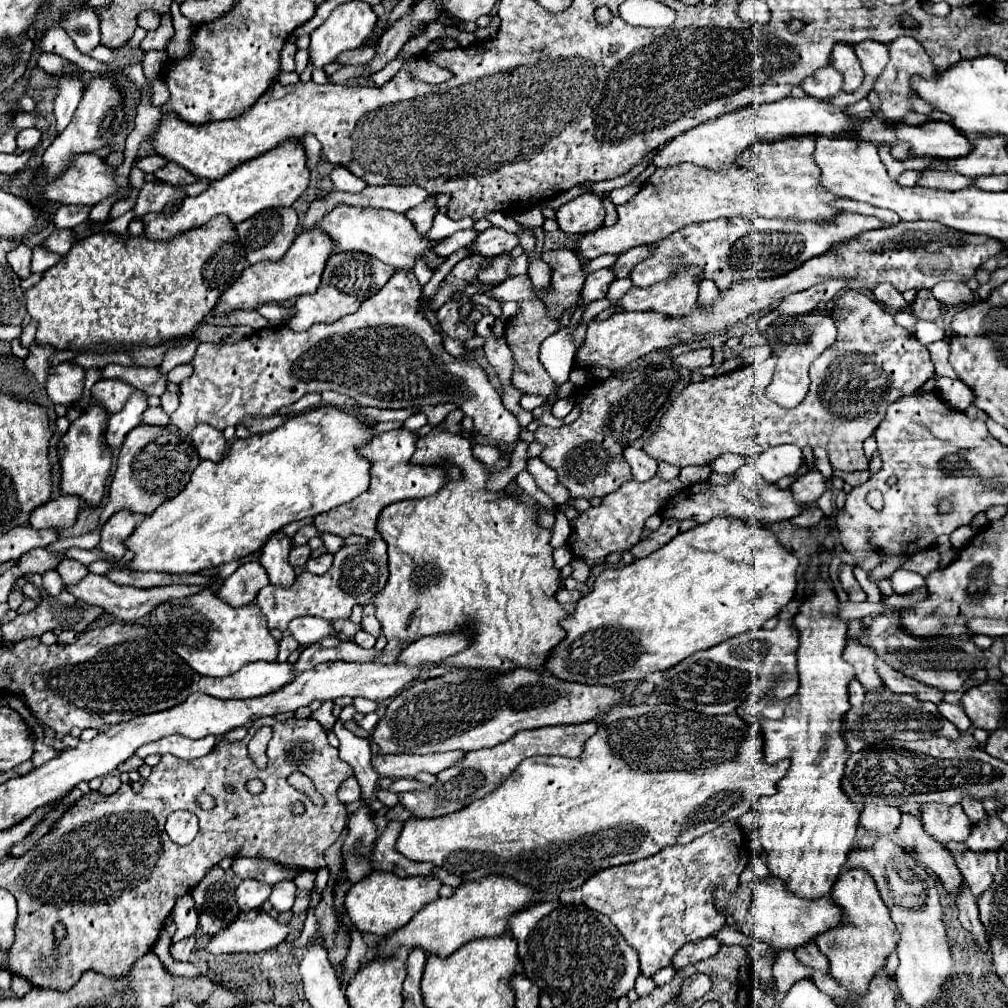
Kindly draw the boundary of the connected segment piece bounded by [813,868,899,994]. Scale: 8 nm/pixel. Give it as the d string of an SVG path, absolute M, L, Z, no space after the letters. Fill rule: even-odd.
M863 868L843 870L835 880L829 896L843 910L841 926L821 932L819 936L815 936L813 942L827 956L831 976L841 982L849 992L865 994L871 978L877 974L879 968L885 966L887 954L895 950L899 932L875 888L875 882L871 880L871 874L863 872Z

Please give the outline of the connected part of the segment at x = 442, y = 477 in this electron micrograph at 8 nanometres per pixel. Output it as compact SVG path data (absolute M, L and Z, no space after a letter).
M399 428L399 430L389 430L389 432L383 432L383 434L377 434L367 444L359 446L357 452L371 462L371 486L369 486L369 490L365 490L355 500L341 504L339 508L333 508L331 512L315 516L313 526L319 532L329 532L329 534L335 534L335 536L341 536L341 538L347 538L347 536L353 536L353 534L371 538L377 532L375 522L377 522L381 508L385 508L393 502L399 502L399 500L413 500L413 498L431 496L449 478L459 476L457 468L433 468L433 466L423 468L423 466L409 464L409 458L415 452L417 438L419 436L415 432Z

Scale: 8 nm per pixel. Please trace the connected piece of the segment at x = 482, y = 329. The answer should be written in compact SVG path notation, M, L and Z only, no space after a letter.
M485 314L485 316L483 316L483 320L481 320L479 324L475 324L475 334L489 338L489 336L491 336L491 328L493 328L493 322L495 322L495 318L493 318L491 314Z

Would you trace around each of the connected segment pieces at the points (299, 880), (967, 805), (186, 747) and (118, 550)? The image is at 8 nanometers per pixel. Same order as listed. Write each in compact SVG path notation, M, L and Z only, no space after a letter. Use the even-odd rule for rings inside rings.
M301 870L294 878L294 882L298 889L308 891L313 890L314 881L316 878L316 872L311 872L309 870Z
M963 796L961 806L963 806L963 810L965 810L965 814L969 816L971 822L979 822L985 816L985 810L983 810L981 802L977 802L973 796Z
M173 734L173 736L165 736L161 740L155 740L155 742L149 742L141 748L137 748L135 754L139 758L147 758L149 754L173 754L173 756L183 758L183 760L193 760L193 758L209 754L213 750L215 742L217 742L215 736L205 736L205 738L199 738L199 740L191 740L191 738Z
M125 508L115 512L101 528L101 542L99 548L109 556L125 556L123 540L135 530L135 516L133 512L127 512Z

